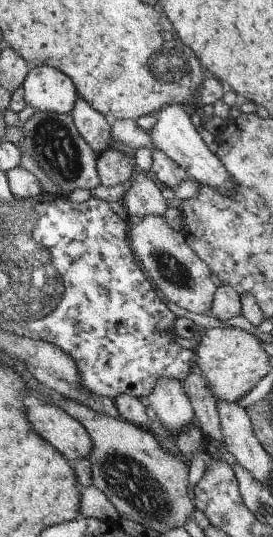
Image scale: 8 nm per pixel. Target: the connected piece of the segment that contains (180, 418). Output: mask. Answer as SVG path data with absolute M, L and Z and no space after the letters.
M166 376L159 377L149 400L156 417L159 417L173 436L177 437L196 424L195 411L181 381Z

